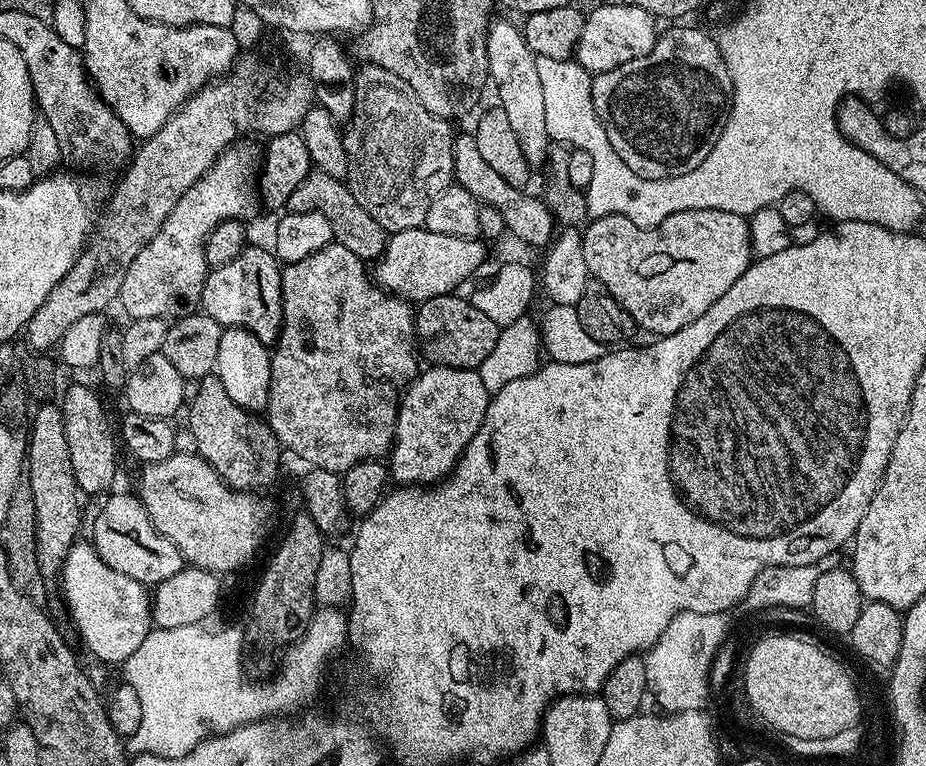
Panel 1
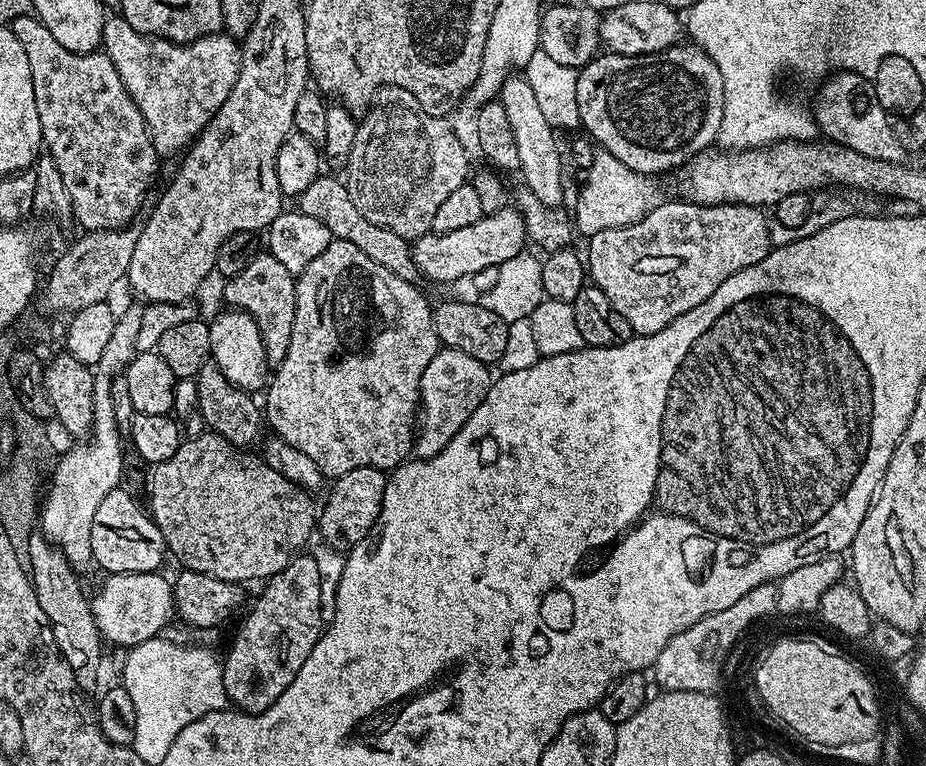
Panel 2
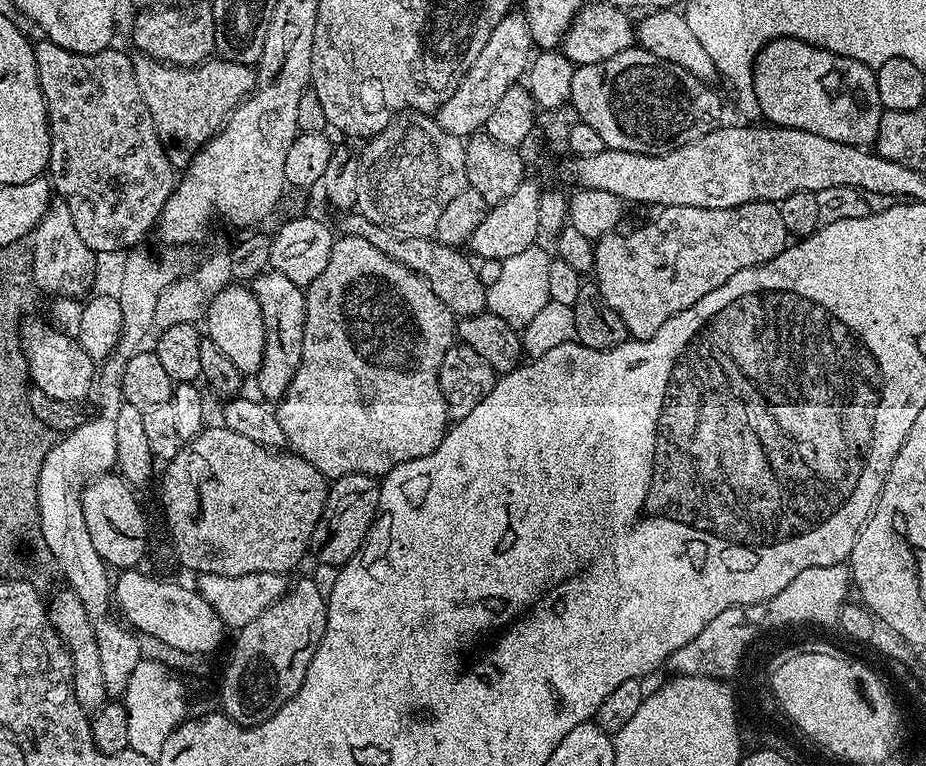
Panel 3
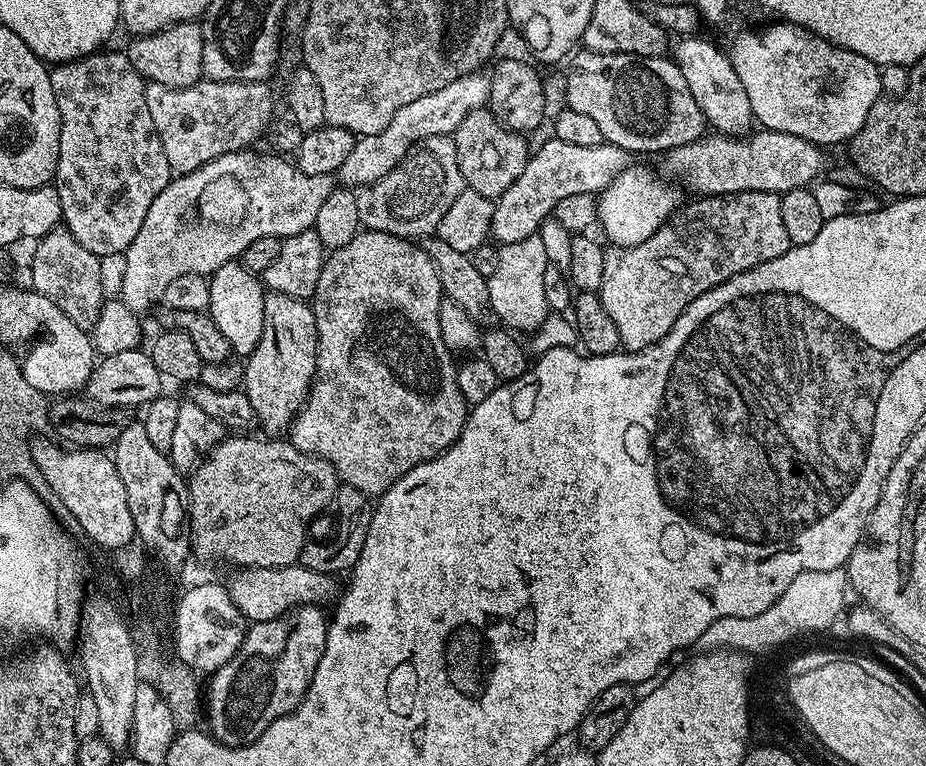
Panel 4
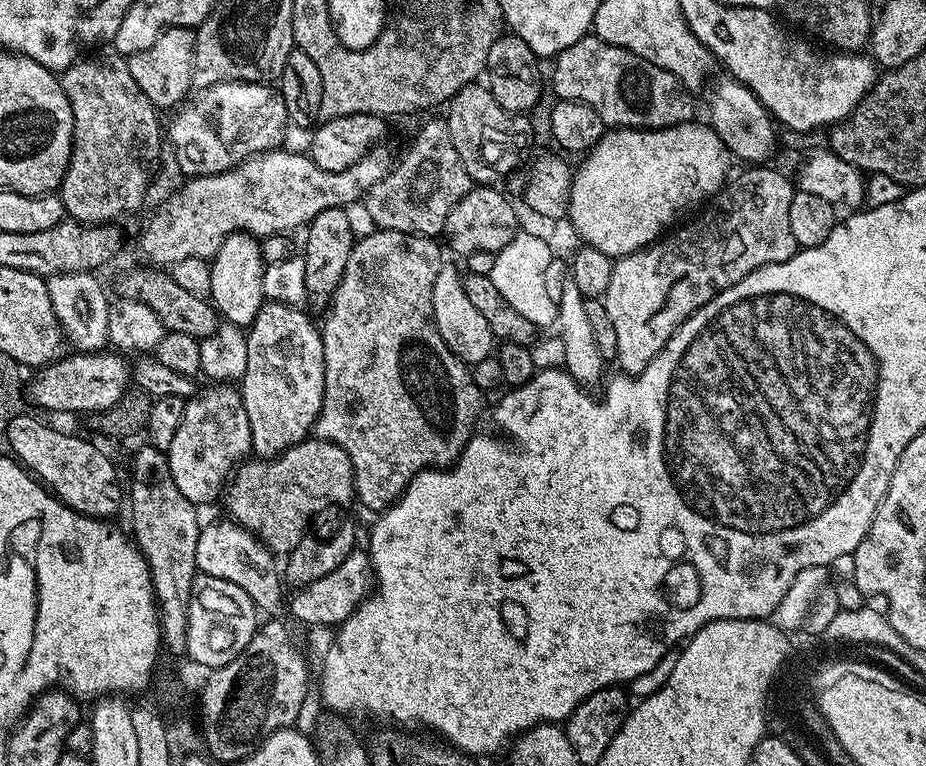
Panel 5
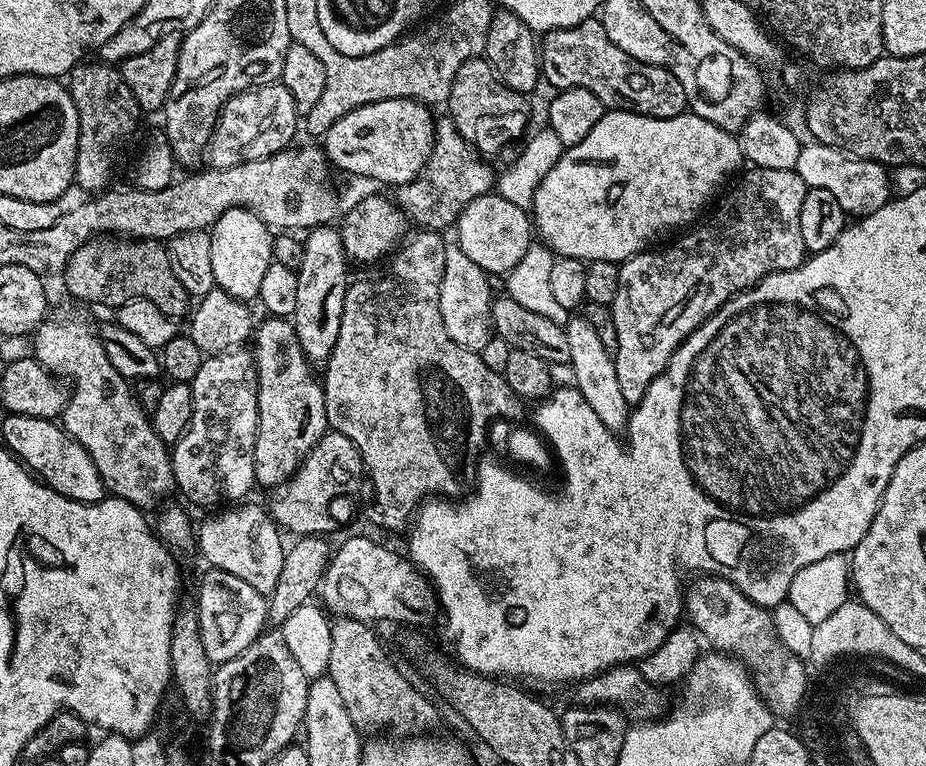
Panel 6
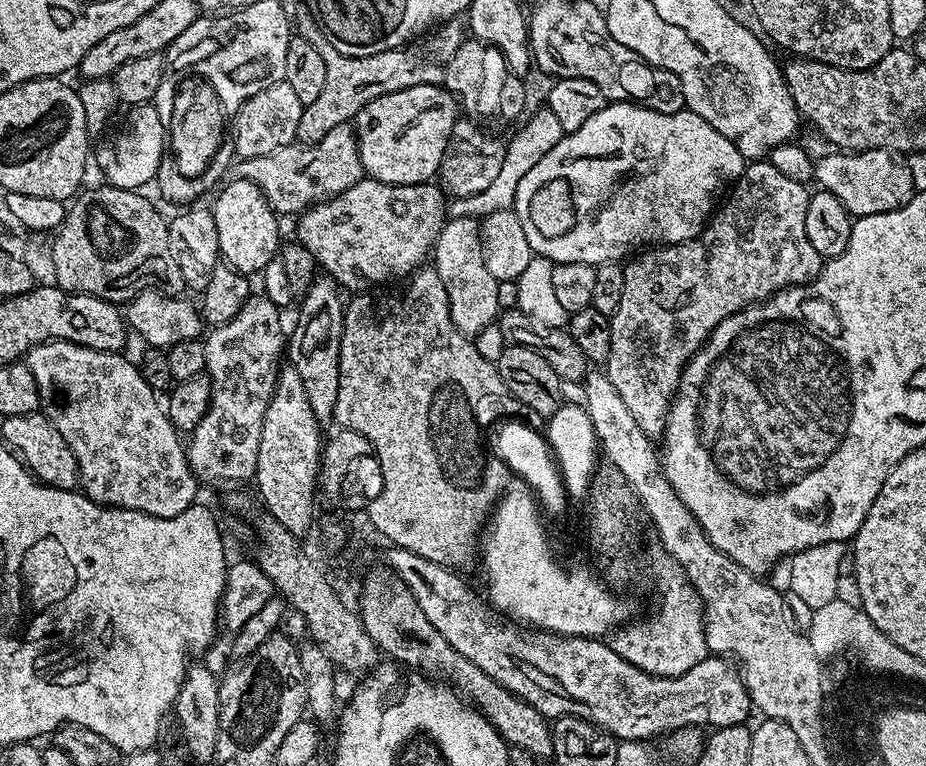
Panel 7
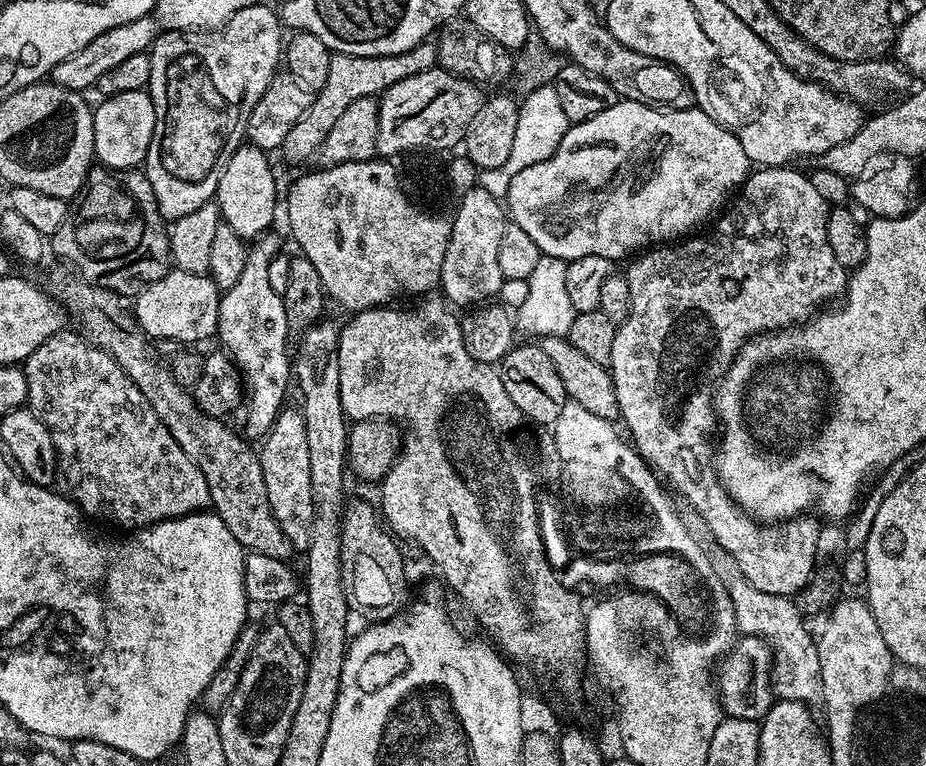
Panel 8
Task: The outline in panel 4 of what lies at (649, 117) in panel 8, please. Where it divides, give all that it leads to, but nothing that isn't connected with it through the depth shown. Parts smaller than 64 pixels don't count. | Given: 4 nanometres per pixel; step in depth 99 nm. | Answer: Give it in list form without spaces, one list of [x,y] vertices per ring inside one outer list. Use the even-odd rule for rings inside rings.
[[[629,166],[617,174],[609,182],[607,188],[599,193],[596,215],[599,227],[604,227],[605,234],[612,239],[611,243],[621,248],[629,248],[630,246],[638,246],[638,242],[646,242],[646,238],[650,238],[650,234],[654,234],[663,224],[668,223],[677,208],[676,192],[670,185],[663,184],[648,168]]]

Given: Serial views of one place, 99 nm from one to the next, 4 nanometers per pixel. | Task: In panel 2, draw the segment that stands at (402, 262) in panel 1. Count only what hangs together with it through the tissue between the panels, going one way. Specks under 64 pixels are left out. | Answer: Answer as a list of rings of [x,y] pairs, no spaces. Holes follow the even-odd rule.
[[[509,206],[497,212],[487,213],[481,220],[474,222],[474,226],[465,226],[462,230],[449,232],[431,231],[426,236],[411,245],[412,261],[416,264],[416,271],[428,280],[437,280],[440,284],[452,284],[463,276],[476,276],[479,272],[495,270],[502,262],[510,262],[510,258],[521,255],[525,251],[526,237],[524,234],[524,219],[514,206]]]

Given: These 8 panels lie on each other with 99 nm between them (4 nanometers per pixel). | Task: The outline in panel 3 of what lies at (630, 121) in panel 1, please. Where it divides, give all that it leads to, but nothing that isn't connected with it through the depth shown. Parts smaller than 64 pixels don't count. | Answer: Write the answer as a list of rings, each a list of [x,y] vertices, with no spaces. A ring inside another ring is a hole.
[[[633,46],[622,50],[622,54],[614,54],[614,58],[579,65],[570,86],[570,104],[583,124],[602,137],[605,148],[658,156],[671,148],[693,144],[721,123],[720,100],[708,87],[705,81],[682,70],[682,66],[674,66],[674,62],[666,62],[644,48]]]

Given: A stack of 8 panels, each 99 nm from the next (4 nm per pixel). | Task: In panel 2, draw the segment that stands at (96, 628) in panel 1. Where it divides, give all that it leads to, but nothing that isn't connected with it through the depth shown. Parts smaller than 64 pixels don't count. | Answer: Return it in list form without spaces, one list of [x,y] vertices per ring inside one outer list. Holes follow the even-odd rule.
[[[159,571],[139,572],[138,574],[111,573],[108,579],[99,590],[98,594],[93,595],[92,613],[95,621],[98,622],[98,628],[101,637],[108,641],[129,648],[134,645],[140,645],[144,641],[155,639],[159,632],[171,618],[175,615],[175,600],[173,598],[172,584],[166,580]]]

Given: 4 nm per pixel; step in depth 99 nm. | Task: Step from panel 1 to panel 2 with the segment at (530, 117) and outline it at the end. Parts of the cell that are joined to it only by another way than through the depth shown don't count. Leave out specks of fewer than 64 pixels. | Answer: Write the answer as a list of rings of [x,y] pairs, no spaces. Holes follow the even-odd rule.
[[[513,74],[500,88],[498,103],[506,110],[510,126],[514,129],[514,140],[518,142],[519,175],[524,175],[523,187],[529,188],[538,197],[538,202],[555,208],[563,205],[561,187],[561,163],[558,162],[558,148],[554,146],[554,130],[546,122],[534,90],[523,75]]]

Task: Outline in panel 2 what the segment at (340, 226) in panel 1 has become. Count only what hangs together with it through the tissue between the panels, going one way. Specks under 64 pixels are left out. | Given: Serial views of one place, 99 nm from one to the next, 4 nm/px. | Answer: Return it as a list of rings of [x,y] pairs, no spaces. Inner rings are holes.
[[[322,174],[317,180],[310,182],[310,186],[306,186],[306,190],[298,198],[299,211],[310,214],[310,218],[318,218],[318,222],[322,222],[326,230],[330,230],[333,238],[354,242],[354,246],[358,246],[362,254],[374,258],[378,266],[386,266],[390,274],[398,274],[398,278],[403,280],[415,281],[418,273],[416,264],[412,261],[409,241],[394,234],[394,230],[386,230],[370,222],[370,218],[366,218],[362,210],[358,210],[358,206],[354,206],[354,202],[348,197],[347,183],[343,179],[335,180],[334,177],[328,175],[332,174]]]

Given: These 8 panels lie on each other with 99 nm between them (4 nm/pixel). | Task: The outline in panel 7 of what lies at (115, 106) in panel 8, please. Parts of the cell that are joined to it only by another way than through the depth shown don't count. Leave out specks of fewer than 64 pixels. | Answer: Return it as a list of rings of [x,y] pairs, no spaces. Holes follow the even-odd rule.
[[[153,103],[135,105],[129,112],[128,128],[122,129],[112,140],[102,143],[97,152],[95,149],[94,162],[106,174],[105,181],[111,187],[135,191],[143,189],[146,187],[144,185],[155,179],[166,147],[167,132]]]

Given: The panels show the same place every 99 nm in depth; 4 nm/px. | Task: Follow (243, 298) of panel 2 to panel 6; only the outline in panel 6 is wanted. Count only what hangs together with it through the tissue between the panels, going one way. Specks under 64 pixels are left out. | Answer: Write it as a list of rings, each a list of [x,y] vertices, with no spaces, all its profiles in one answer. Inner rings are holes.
[[[264,318],[254,332],[256,389],[258,390],[258,434],[254,442],[254,474],[259,487],[275,490],[286,483],[300,468],[301,462],[314,450],[316,443],[329,431],[324,405],[324,386],[298,342],[296,325],[288,318]]]

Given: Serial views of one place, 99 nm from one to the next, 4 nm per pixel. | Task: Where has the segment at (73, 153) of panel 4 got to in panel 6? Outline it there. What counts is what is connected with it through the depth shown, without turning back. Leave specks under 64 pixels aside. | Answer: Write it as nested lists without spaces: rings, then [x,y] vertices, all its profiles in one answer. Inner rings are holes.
[[[81,62],[68,73],[66,87],[78,110],[78,154],[76,155],[75,187],[96,194],[109,187],[112,159],[116,147],[136,128],[136,119],[142,116],[130,86],[122,78],[119,67],[103,62]]]

